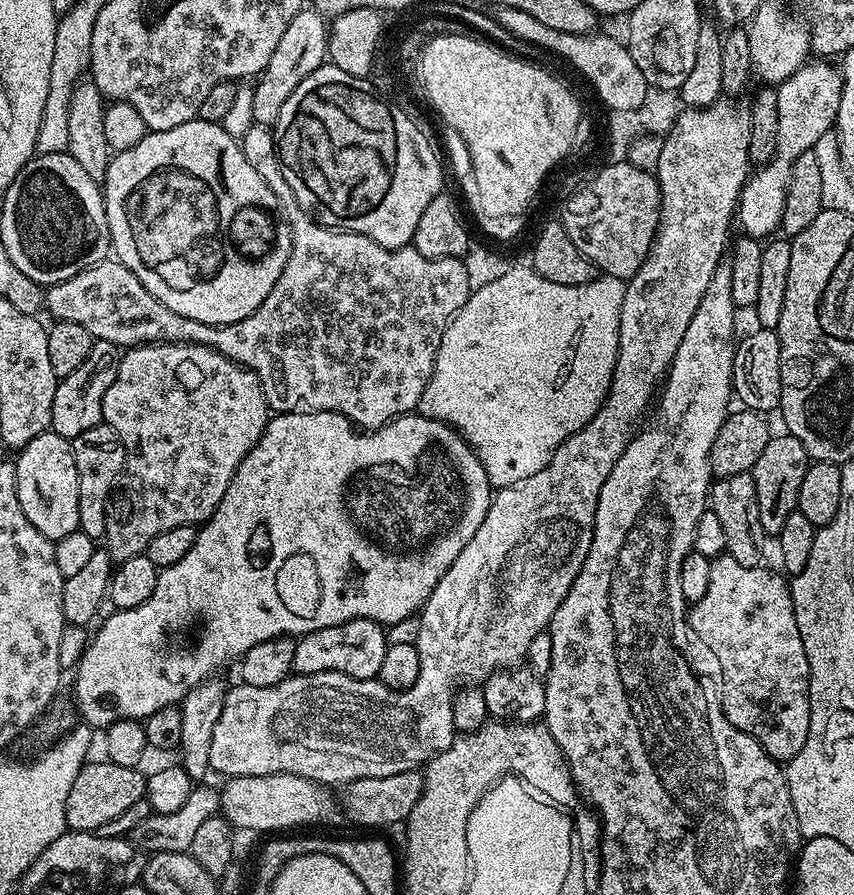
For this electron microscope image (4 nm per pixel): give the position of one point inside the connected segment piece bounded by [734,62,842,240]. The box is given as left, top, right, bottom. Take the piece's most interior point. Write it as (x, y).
(808, 101)

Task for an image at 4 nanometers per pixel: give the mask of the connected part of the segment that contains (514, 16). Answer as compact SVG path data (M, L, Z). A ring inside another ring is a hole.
M497 7L494 12L495 19L504 27L509 35L515 37L524 44L537 44L556 56L561 56L568 64L573 64L586 79L592 83L594 91L600 95L600 100L608 110L638 110L642 106L642 100L650 87L647 78L638 70L638 62L630 55L627 47L620 44L612 36L600 36L601 34L562 34L562 30L550 30L550 26L542 26L530 14L522 14L517 8Z

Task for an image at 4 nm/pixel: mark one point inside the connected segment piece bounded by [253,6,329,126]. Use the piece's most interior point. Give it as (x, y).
(303, 48)

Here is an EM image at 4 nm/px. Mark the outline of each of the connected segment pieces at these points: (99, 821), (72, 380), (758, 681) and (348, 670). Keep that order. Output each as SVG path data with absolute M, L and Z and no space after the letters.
M101 758L97 764L92 763L85 763L66 798L66 822L74 832L95 832L106 826L106 822L114 822L118 814L130 810L134 802L146 796L146 776L143 771L140 773L139 767L116 765L107 758Z
M93 339L86 362L82 362L74 374L63 377L56 385L51 431L71 441L78 438L78 434L86 434L86 430L102 423L102 398L106 398L106 390L114 383L114 378L118 378L121 355L121 345Z
M727 554L715 557L710 566L710 586L706 586L702 598L687 609L686 615L691 635L695 639L697 636L712 651L720 667L720 676L724 679L718 685L720 705L728 721L755 738L773 760L787 762L795 758L798 750L802 750L806 734L810 734L810 666L806 662L802 634L798 634L798 622L794 618L789 581L779 571L771 572L764 567L743 568Z
M347 620L338 626L326 626L322 630L307 632L296 640L293 669L299 675L319 672L341 672L350 678L374 680L382 670L382 658L390 643L384 637L385 629L372 620Z

